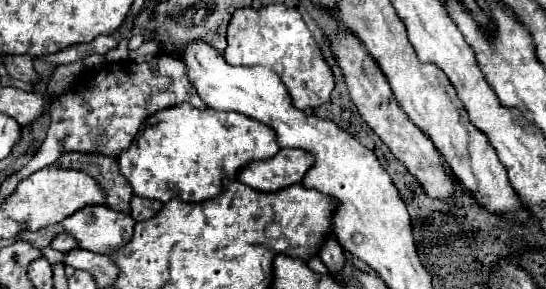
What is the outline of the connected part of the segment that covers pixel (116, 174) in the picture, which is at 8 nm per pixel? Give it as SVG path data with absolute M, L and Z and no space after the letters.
M64 154L60 158L60 164L64 168L82 170L98 180L98 184L104 188L106 204L122 214L130 214L130 200L134 196L132 186L128 186L128 180L120 174L120 166L116 158L102 156L102 154Z

